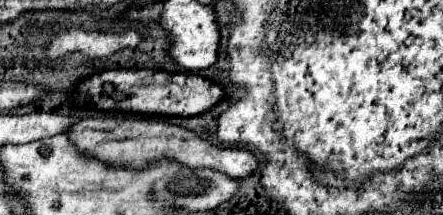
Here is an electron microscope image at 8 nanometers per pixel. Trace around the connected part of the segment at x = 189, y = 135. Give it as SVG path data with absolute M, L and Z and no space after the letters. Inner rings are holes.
M83 119L69 127L65 133L75 149L83 155L91 155L99 159L107 167L133 167L135 171L143 171L145 167L161 161L161 159L175 159L183 167L199 169L209 167L217 169L231 177L245 177L255 167L255 157L245 149L219 149L213 147L209 141L199 139L193 131L169 125L169 123L151 123L151 121L115 121L115 119Z

